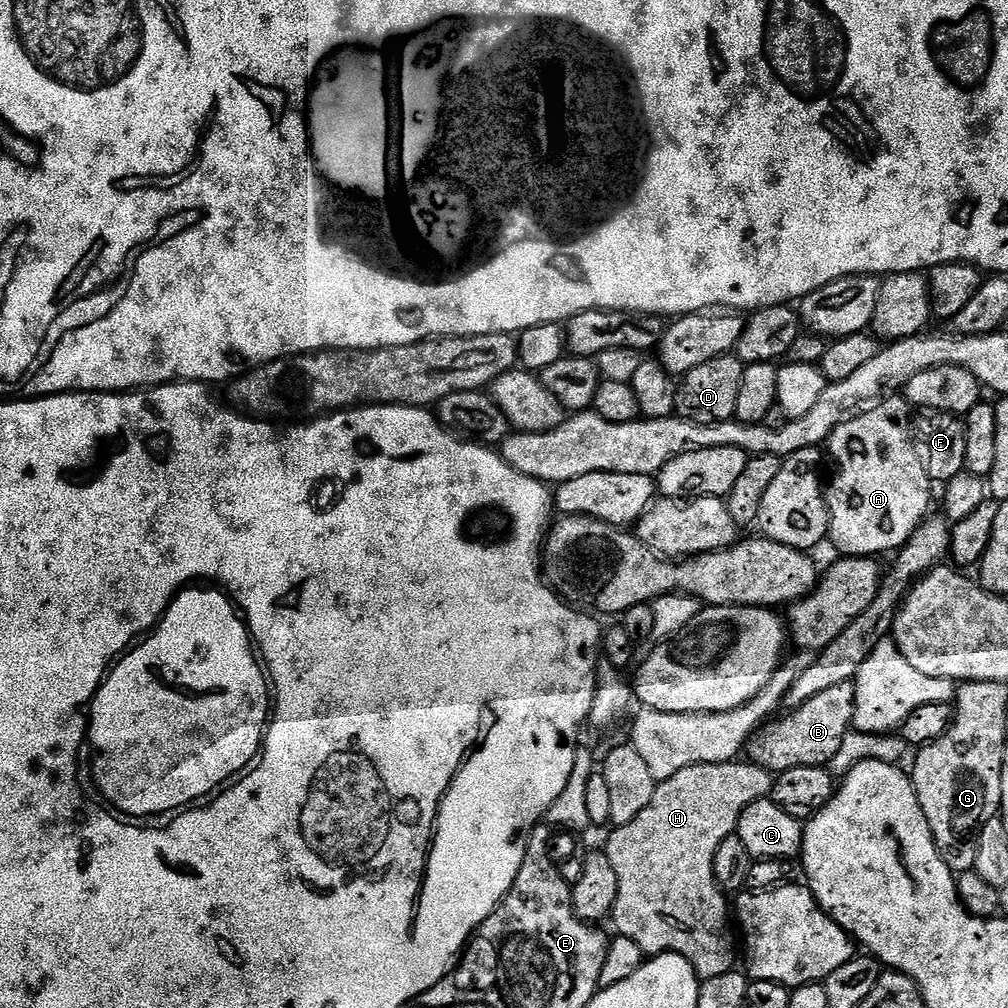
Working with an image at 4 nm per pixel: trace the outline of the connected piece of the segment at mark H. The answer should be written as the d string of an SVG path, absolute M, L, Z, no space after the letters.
M751 762L740 763L686 766L684 770L678 770L678 774L659 781L654 790L654 798L650 798L650 806L646 806L646 810L642 810L642 814L638 814L638 818L634 818L634 822L626 822L626 826L621 828L613 827L611 829L612 833L608 836L608 845L606 845L610 866L614 866L614 875L618 877L618 898L614 902L610 917L611 923L616 923L615 931L619 935L630 938L630 942L636 943L644 951L645 957L651 958L673 952L682 958L686 958L694 966L696 975L700 977L701 981L718 978L718 974L733 971L737 967L736 956L738 960L738 940L736 948L736 940L732 937L732 924L728 921L730 900L725 892L720 889L714 878L714 854L718 854L718 846L722 846L722 842L726 842L726 838L735 833L738 818L742 818L742 810L746 810L746 806L750 806L750 802L767 800L772 795L773 773L767 772L762 766Z

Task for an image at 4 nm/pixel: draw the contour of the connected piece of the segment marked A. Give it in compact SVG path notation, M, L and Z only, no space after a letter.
M892 394L887 398L875 404L869 412L862 412L852 417L851 420L845 420L843 424L839 424L835 430L833 430L831 436L826 441L826 452L836 459L836 464L840 467L840 473L836 476L836 481L832 484L832 492L827 493L826 499L828 501L828 536L830 537L830 544L837 548L837 553L844 556L867 556L869 558L879 557L879 552L889 552L889 554L895 553L897 550L904 547L907 540L914 534L914 530L920 523L929 515L930 509L928 509L928 503L932 500L932 488L934 489L933 481L929 480L926 470L922 466L922 462L918 458L916 453L916 446L914 443L913 433L910 431L904 423L908 420L908 412L910 413L910 405L903 395Z

